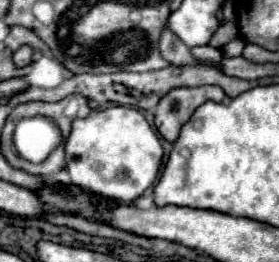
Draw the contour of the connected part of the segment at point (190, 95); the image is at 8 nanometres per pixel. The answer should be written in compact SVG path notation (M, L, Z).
M204 85L204 87L194 87L194 89L172 89L166 93L158 107L156 107L156 119L154 125L158 133L166 141L176 141L182 125L192 117L192 113L206 101L216 101L222 103L224 91L216 85Z

